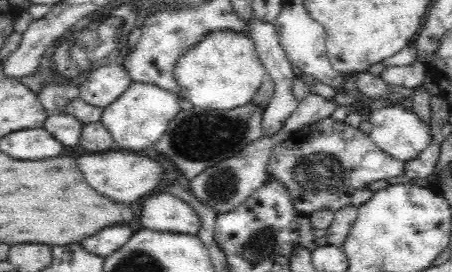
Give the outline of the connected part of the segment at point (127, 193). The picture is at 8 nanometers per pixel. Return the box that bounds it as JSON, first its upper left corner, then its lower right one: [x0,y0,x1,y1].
[75,148,170,203]

